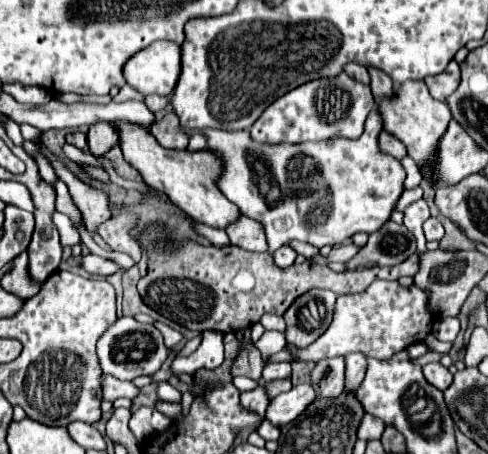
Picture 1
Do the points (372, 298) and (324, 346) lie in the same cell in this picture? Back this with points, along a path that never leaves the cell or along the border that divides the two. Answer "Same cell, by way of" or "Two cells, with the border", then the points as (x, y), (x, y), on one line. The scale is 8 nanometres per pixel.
Same cell, by way of (345, 316)

